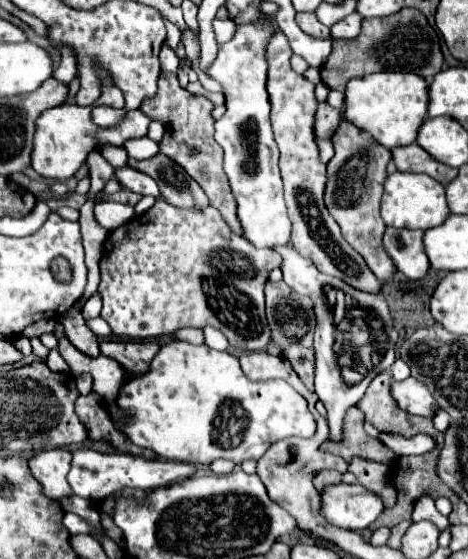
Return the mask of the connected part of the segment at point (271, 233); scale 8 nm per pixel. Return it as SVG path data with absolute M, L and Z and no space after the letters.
M269 17L259 19L259 23L237 25L235 37L219 45L219 53L207 75L221 83L227 111L215 121L215 141L225 151L225 173L229 177L233 195L237 199L237 215L243 225L243 237L255 247L277 247L289 243L291 221L287 217L283 183L279 175L279 149L273 139L269 123L269 95L265 89L267 81L267 43L275 35L275 25Z

